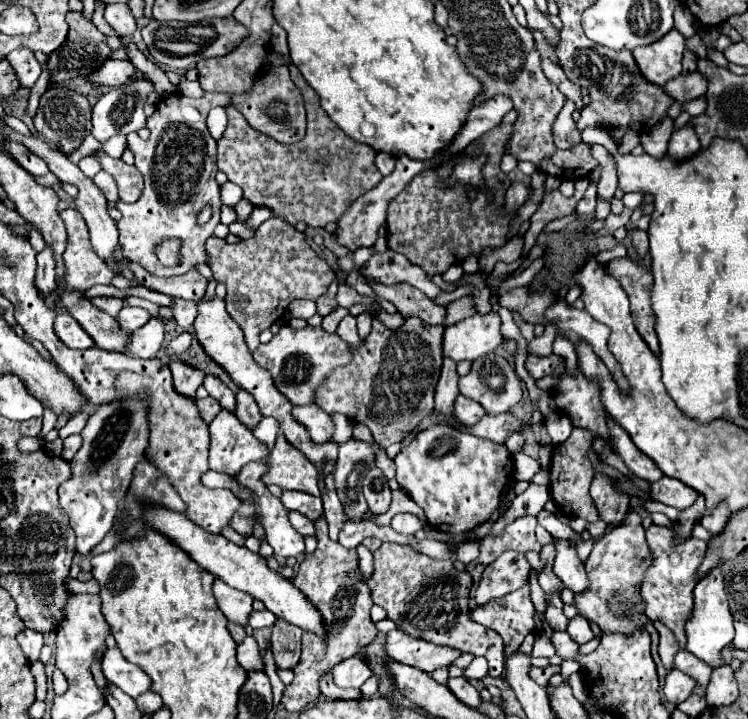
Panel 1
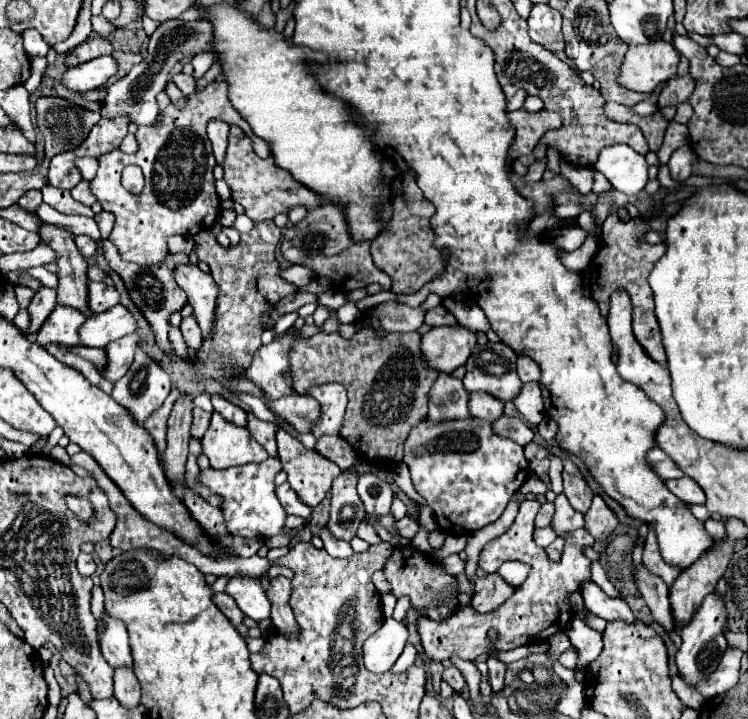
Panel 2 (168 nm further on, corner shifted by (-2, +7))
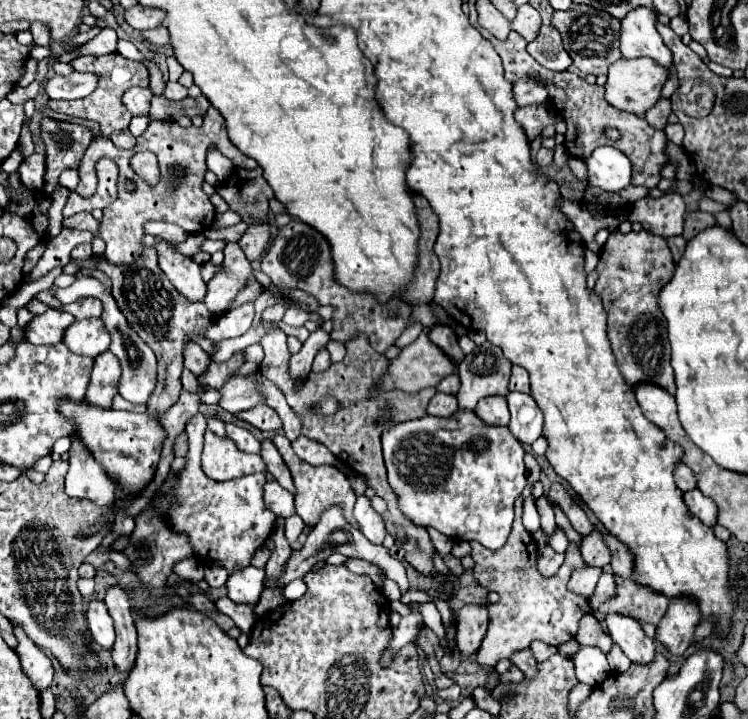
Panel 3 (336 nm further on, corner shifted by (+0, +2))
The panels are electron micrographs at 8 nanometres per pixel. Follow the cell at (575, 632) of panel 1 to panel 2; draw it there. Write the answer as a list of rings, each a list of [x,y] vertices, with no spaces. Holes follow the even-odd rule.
[[[573,617],[573,621],[569,621],[567,629],[565,629],[571,645],[577,649],[579,653],[579,661],[577,661],[577,669],[581,673],[587,671],[587,667],[601,655],[603,649],[603,635],[595,629],[591,629],[587,623],[579,621],[577,617]]]

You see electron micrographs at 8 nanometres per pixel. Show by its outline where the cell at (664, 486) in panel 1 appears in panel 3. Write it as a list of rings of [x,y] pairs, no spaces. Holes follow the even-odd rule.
[[[697,488],[695,490],[687,490],[683,494],[683,500],[685,500],[689,512],[693,516],[697,516],[703,524],[713,526],[717,522],[717,506],[709,498],[705,498]]]

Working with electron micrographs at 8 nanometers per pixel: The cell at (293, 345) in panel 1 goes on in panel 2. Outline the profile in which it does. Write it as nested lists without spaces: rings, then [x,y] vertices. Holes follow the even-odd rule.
[[[287,335],[269,345],[261,345],[245,371],[245,379],[255,383],[267,399],[281,399],[293,393],[293,389],[289,389],[289,377],[285,377],[285,361],[289,361],[289,345],[295,339],[297,337]]]

